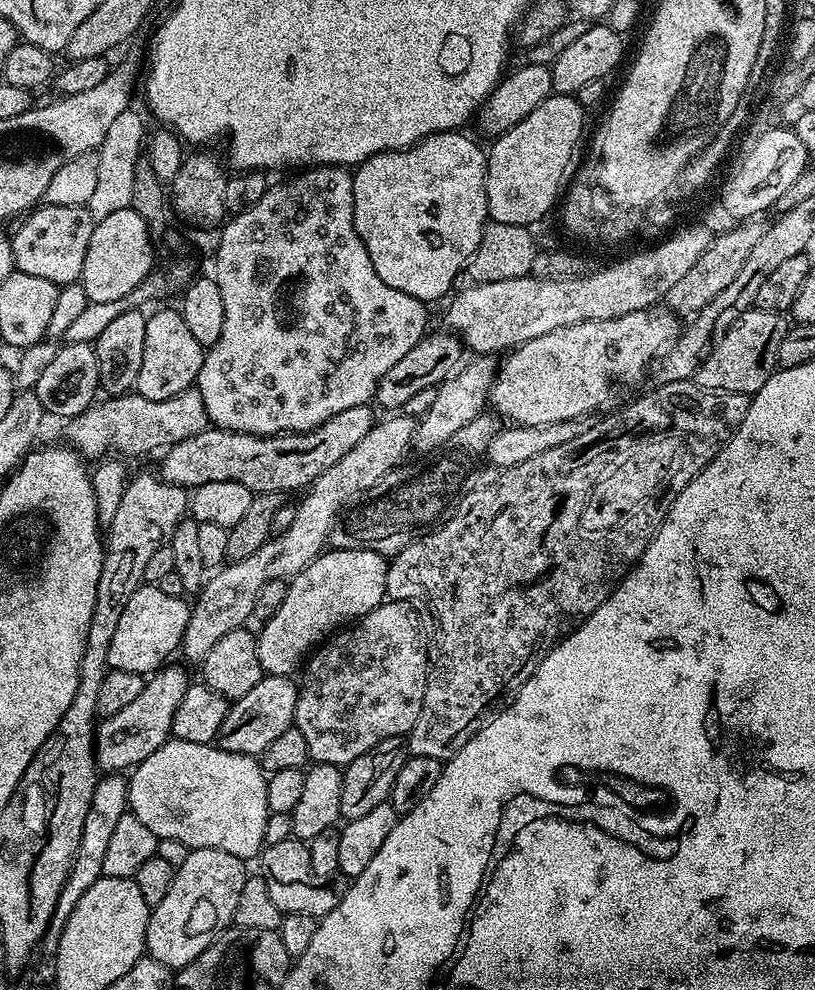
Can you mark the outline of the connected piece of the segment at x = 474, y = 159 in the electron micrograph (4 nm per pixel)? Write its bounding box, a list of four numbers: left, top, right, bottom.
[352,131,489,302]

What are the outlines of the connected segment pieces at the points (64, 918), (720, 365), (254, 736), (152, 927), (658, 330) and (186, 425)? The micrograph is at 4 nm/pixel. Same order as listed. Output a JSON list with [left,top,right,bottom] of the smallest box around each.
[[42,774,129,953],[694,306,790,394],[218,674,299,757],[146,848,250,968],[490,306,682,426],[67,386,210,462]]

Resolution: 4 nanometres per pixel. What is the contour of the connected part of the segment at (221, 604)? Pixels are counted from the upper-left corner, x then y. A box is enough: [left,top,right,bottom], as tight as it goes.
[182,414,418,662]

